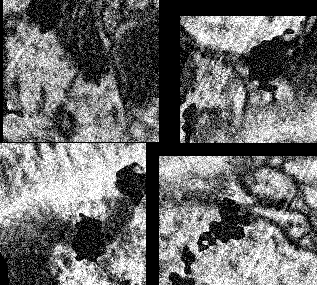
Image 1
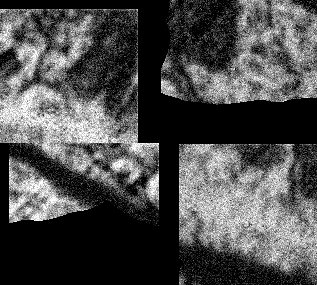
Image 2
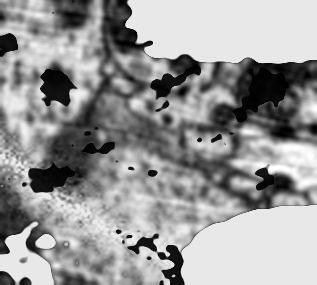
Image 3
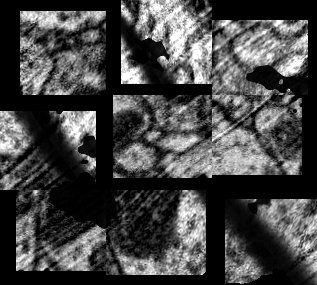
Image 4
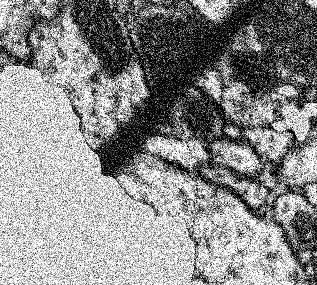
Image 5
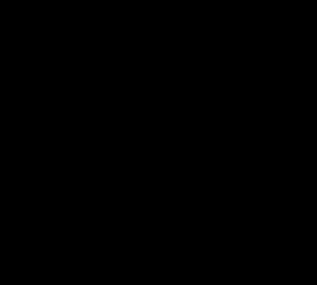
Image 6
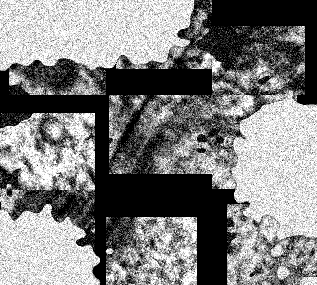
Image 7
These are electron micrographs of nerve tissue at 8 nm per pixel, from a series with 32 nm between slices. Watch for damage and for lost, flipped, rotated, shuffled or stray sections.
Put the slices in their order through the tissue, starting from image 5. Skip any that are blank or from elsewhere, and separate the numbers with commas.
5, 1, 4, 7, 2, 3

